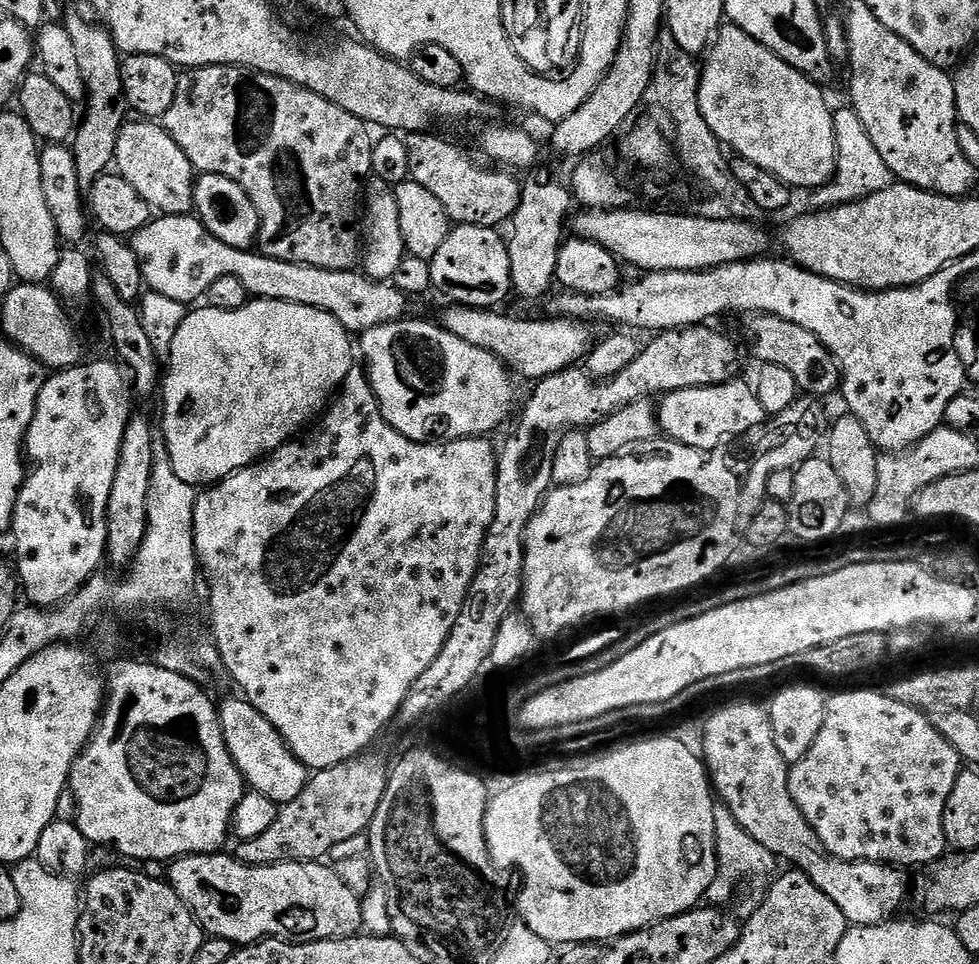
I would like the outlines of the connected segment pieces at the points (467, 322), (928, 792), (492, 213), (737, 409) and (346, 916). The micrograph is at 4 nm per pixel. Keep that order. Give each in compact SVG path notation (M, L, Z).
M453 304L448 308L443 318L440 318L441 325L448 332L469 342L470 346L494 354L517 377L525 376L531 382L542 381L550 374L558 374L579 365L594 347L593 325L575 318L519 320L516 316L503 316L500 310Z
M883 691L840 692L827 697L826 718L814 746L788 773L790 794L808 825L818 834L831 856L840 860L865 860L908 870L911 864L931 866L949 847L944 833L944 811L962 771L960 756L934 730L919 708L894 702Z
M425 130L407 137L410 178L418 182L418 186L426 186L426 190L430 190L430 194L434 194L434 198L446 206L446 214L453 225L469 224L494 229L499 229L500 224L507 225L518 210L521 181L515 180L511 171L493 170L475 164L458 145L432 134Z
M737 378L729 384L667 393L658 404L659 431L667 439L691 448L716 450L723 440L731 436L743 437L745 432L760 427L766 420L764 407L762 402L758 402L755 387L751 383L743 384L742 381Z
M224 855L180 856L167 865L167 883L209 937L228 940L234 946L247 946L269 938L285 942L338 940L361 931L361 897L351 890L336 870L328 869L324 862L251 865L243 864L235 855Z

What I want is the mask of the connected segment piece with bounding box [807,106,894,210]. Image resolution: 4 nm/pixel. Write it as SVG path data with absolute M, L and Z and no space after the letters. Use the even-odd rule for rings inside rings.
M837 107L832 121L836 135L836 172L827 184L807 193L808 200L812 203L809 205L816 210L837 208L840 204L853 204L870 198L872 194L878 194L878 190L886 190L894 182L892 172L886 162L882 162L882 154L878 154L874 142L870 142L870 134L866 134L866 126L862 126L853 108Z

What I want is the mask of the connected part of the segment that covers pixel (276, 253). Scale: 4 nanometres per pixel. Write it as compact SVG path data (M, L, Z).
M211 64L181 71L179 77L178 94L162 117L162 127L182 146L197 173L222 174L250 194L260 219L260 255L322 270L353 271L362 260L362 197L372 176L373 129L310 89L264 72Z

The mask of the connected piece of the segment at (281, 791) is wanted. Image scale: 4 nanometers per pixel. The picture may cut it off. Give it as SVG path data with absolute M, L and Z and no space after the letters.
M243 698L219 701L218 711L230 758L234 758L245 785L251 791L266 794L266 798L278 806L294 802L308 785L310 770L287 748L282 734L278 734L278 730L274 730L258 710L254 710L252 703Z

